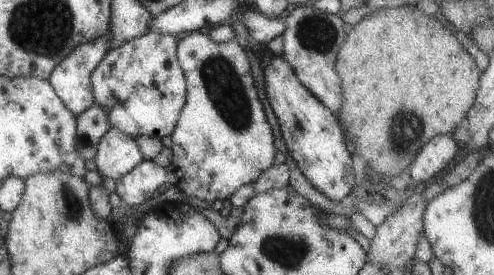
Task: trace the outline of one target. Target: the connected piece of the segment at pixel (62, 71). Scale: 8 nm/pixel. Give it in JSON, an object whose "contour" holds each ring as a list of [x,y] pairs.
{"contour":[[[108,31],[99,38],[79,44],[55,67],[46,79],[63,105],[79,115],[93,104],[90,75],[108,47]]]}

